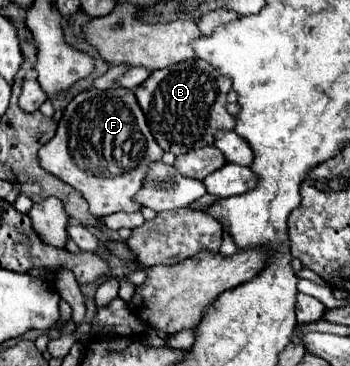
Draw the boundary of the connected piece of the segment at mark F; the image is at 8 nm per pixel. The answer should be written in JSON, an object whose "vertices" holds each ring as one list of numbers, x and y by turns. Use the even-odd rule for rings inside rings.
{"vertices":[[124,87,78,93,66,105,54,139,38,153,42,169,78,189,98,219,118,211,140,211,134,195,140,191,150,163,162,161,162,155,134,93]]}

